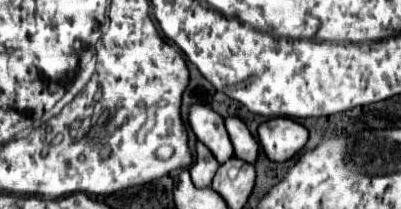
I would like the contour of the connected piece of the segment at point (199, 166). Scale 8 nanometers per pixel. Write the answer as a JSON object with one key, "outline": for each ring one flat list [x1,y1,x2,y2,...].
{"outline":[[196,143,196,161,190,165,192,183,196,187,208,187,212,183,212,175,216,173,216,167,220,167,220,163,214,159,208,147,204,147,202,143]]}

